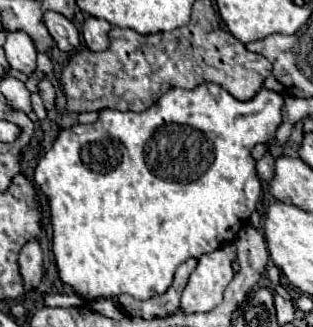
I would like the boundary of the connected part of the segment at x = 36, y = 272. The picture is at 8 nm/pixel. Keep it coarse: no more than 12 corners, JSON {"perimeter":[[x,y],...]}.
{"perimeter":[[37,241],[19,253],[23,287],[35,289],[43,279],[43,253]]}

